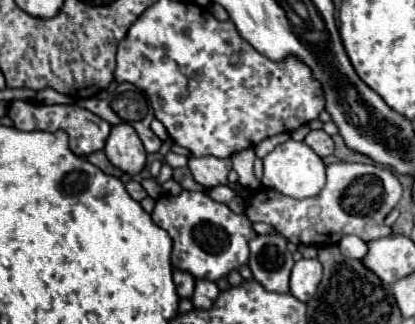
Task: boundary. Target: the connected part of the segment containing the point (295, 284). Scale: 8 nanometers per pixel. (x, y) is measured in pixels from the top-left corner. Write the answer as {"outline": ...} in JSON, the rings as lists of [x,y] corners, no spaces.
{"outline":[[[301,258],[299,262],[295,262],[291,272],[291,294],[301,302],[313,298],[313,294],[317,292],[317,284],[321,280],[321,272],[323,268],[319,260]]]}

